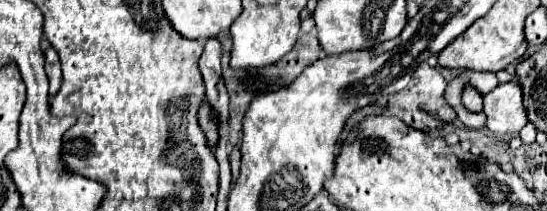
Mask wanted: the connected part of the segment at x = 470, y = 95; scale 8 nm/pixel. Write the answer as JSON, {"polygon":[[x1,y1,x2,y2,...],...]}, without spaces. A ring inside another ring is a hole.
{"polygon":[[467,86,463,90,463,106,469,112,481,112,483,110,483,98,481,98,481,94,473,86]]}

